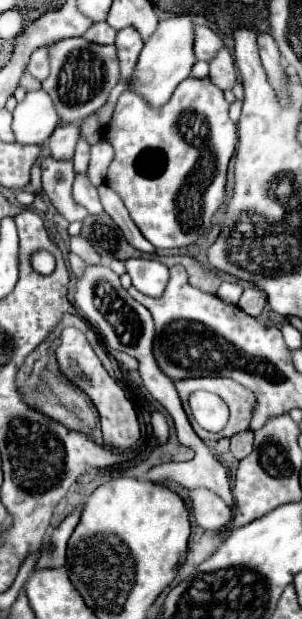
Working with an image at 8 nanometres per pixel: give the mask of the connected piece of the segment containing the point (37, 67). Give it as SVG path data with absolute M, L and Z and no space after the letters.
M46 45L46 47L40 47L38 51L34 51L34 55L30 57L30 63L28 63L28 73L32 73L36 79L44 81L48 75L50 75L50 51L52 45Z

